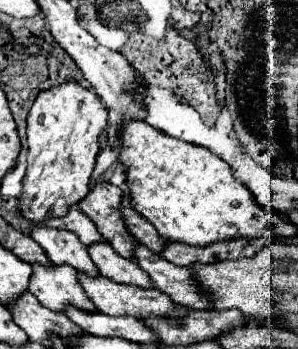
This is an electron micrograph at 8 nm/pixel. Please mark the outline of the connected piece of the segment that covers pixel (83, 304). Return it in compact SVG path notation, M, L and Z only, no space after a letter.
M33 264L33 278L29 284L29 292L47 308L63 312L67 304L75 304L75 308L83 312L97 310L87 294L83 292L77 270L71 266L41 266Z

